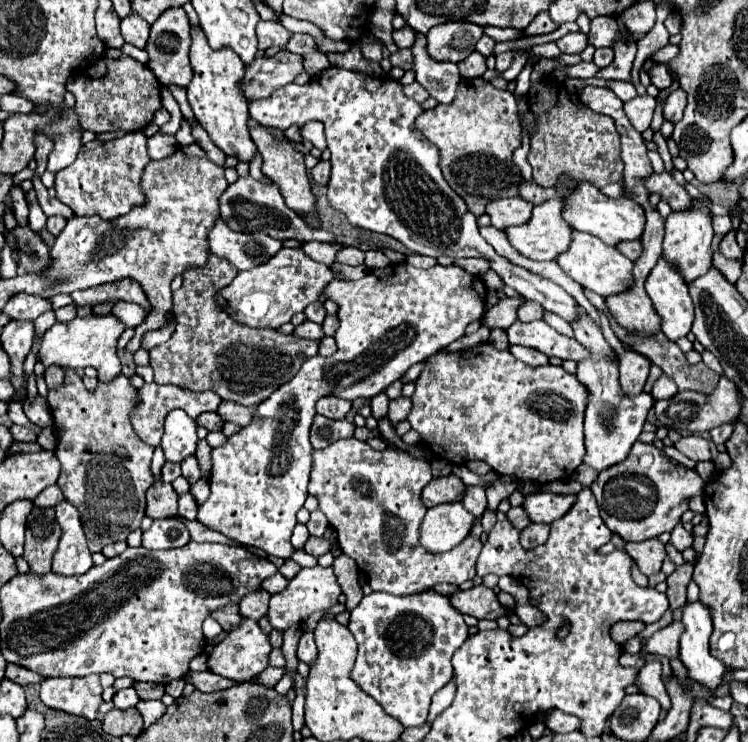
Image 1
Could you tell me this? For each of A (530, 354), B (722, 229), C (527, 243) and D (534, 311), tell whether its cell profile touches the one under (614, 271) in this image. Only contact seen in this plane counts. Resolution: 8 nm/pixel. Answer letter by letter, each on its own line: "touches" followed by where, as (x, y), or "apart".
A: apart
B: apart
C: touches (567, 248)
D: apart

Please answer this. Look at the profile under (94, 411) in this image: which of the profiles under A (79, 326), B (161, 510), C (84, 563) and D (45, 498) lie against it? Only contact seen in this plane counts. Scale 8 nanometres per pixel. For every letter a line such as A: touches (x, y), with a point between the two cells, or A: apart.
A: touches (110, 380)
B: touches (146, 499)
C: touches (80, 522)
D: touches (61, 490)

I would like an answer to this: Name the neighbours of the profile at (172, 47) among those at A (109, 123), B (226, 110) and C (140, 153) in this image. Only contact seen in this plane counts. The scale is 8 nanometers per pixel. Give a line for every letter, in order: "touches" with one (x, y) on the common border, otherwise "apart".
A: touches (154, 75)
B: touches (189, 59)
C: apart

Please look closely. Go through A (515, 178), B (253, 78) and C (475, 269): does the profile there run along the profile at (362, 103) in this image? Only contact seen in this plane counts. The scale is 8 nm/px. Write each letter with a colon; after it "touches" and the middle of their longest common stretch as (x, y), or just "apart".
A: touches (440, 167)
B: touches (270, 93)
C: touches (476, 257)

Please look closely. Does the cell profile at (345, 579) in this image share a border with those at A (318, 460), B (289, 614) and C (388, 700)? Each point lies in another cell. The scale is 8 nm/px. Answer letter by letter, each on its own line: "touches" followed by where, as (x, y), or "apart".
A: touches (352, 559)
B: touches (336, 579)
C: touches (357, 604)

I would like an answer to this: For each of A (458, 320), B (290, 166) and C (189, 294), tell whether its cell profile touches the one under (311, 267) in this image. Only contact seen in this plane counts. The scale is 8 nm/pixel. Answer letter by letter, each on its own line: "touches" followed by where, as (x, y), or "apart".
A: touches (327, 285)
B: apart
C: touches (232, 317)

